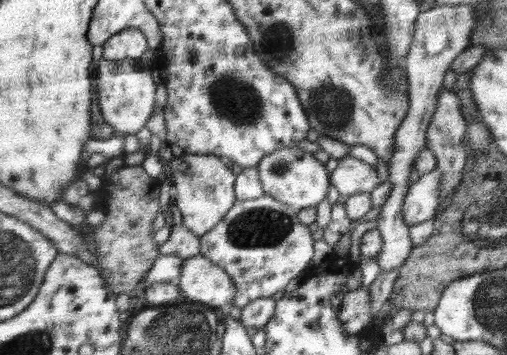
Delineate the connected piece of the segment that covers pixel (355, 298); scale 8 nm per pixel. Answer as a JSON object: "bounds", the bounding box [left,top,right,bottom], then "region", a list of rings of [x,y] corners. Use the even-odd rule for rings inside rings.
{"bounds":[339,287,370,336],"region":[[[360,287],[355,291],[348,291],[341,304],[339,317],[342,329],[346,335],[362,336],[370,327],[370,303],[368,287]]]}

